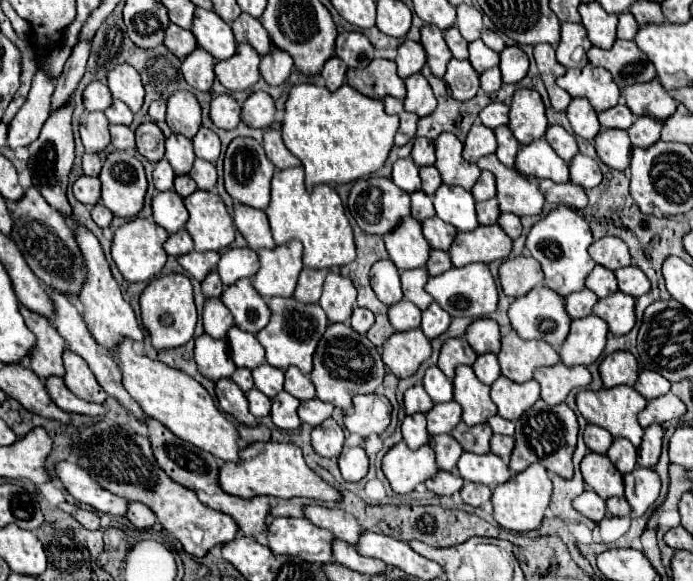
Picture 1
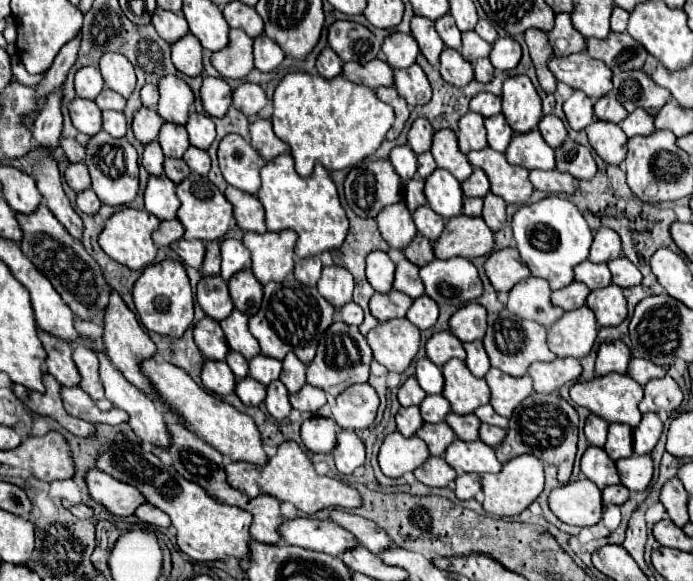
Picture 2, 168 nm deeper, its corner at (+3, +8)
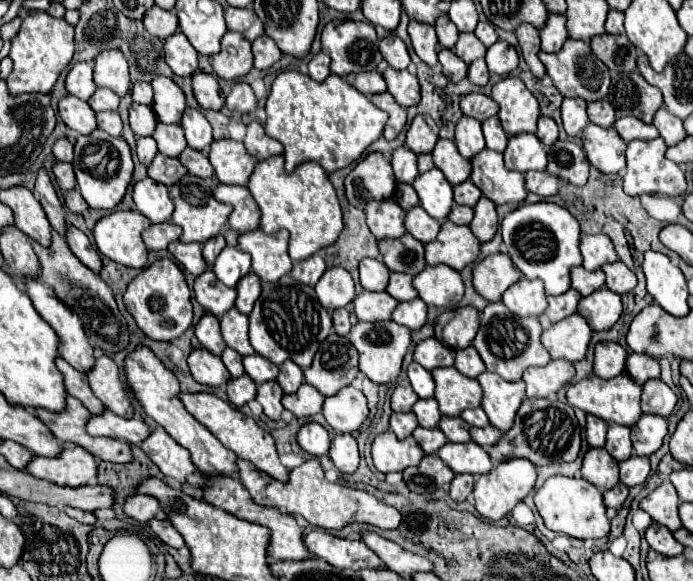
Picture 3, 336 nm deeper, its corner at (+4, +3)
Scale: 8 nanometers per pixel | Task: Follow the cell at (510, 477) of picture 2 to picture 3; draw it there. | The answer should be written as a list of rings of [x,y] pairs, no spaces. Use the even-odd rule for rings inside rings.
[[[516,458],[516,460],[506,460],[498,466],[494,466],[490,472],[478,476],[478,480],[474,482],[474,502],[476,502],[476,510],[488,518],[488,520],[500,520],[504,518],[518,502],[522,502],[524,496],[530,494],[530,490],[534,488],[536,482],[536,468],[532,462],[526,462],[524,458]]]

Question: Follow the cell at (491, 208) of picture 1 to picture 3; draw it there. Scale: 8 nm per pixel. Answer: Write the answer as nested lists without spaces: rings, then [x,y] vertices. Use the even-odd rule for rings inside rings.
[[[454,204],[452,210],[450,210],[450,214],[448,214],[448,220],[454,222],[454,224],[468,224],[468,222],[472,220],[472,216],[474,216],[472,208],[468,208],[468,206],[460,206],[460,204]]]

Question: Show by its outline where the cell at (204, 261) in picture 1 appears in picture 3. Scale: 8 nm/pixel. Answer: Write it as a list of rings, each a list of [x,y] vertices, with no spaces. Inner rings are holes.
[[[172,242],[168,246],[172,256],[194,276],[200,276],[206,270],[206,262],[202,258],[202,244],[184,244],[184,242]]]

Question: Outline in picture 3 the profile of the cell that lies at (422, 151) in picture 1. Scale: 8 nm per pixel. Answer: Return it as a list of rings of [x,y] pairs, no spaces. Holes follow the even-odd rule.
[[[416,116],[406,132],[406,146],[414,154],[422,152],[432,152],[434,144],[438,142],[438,126],[430,116]]]

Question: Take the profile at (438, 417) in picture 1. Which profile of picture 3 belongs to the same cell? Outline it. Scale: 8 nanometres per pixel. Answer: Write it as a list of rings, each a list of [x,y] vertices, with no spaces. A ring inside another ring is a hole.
[[[430,398],[430,400],[418,400],[412,406],[412,412],[416,414],[418,424],[422,428],[436,428],[438,422],[440,422],[440,418],[442,418],[442,414],[438,410],[438,402],[434,398]]]

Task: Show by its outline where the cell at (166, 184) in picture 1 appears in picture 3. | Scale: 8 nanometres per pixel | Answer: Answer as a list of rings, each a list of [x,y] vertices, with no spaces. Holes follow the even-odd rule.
[[[150,136],[148,138],[136,138],[136,154],[144,166],[150,166],[152,158],[158,154],[154,138],[150,138]]]

